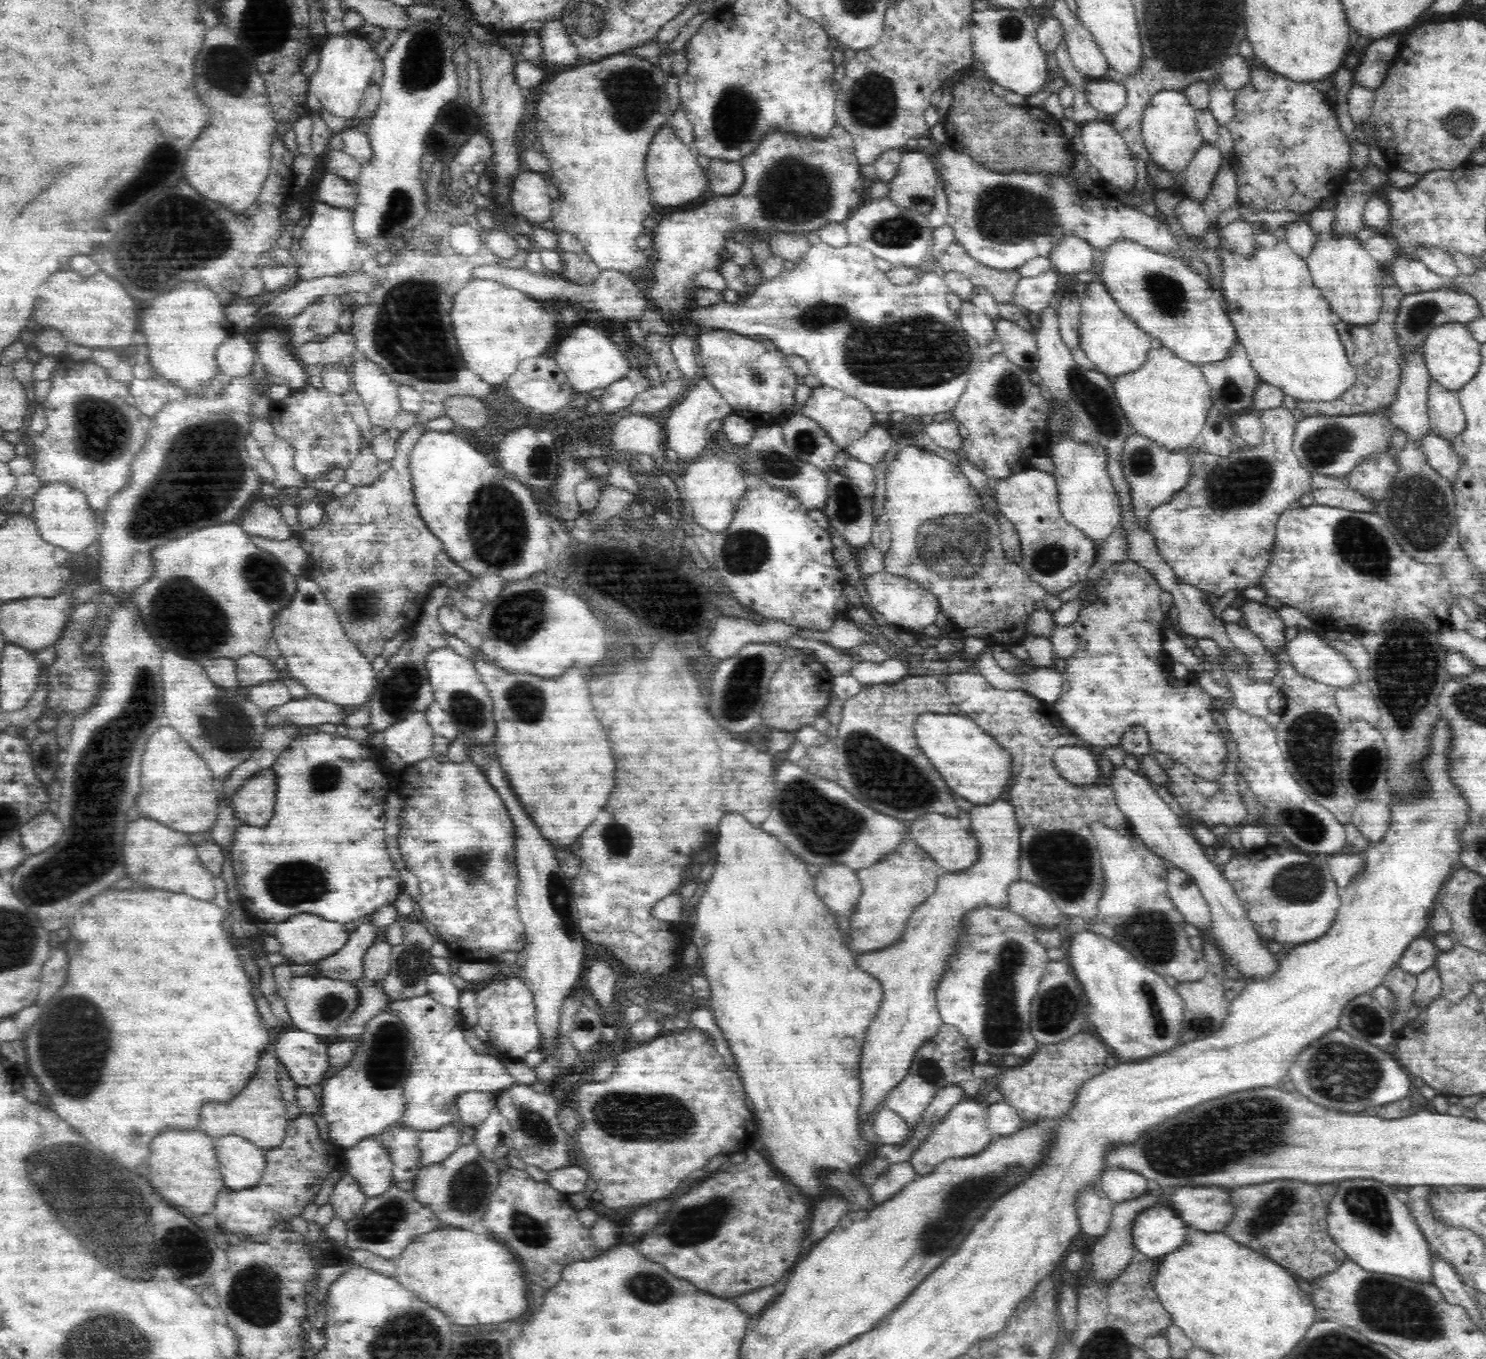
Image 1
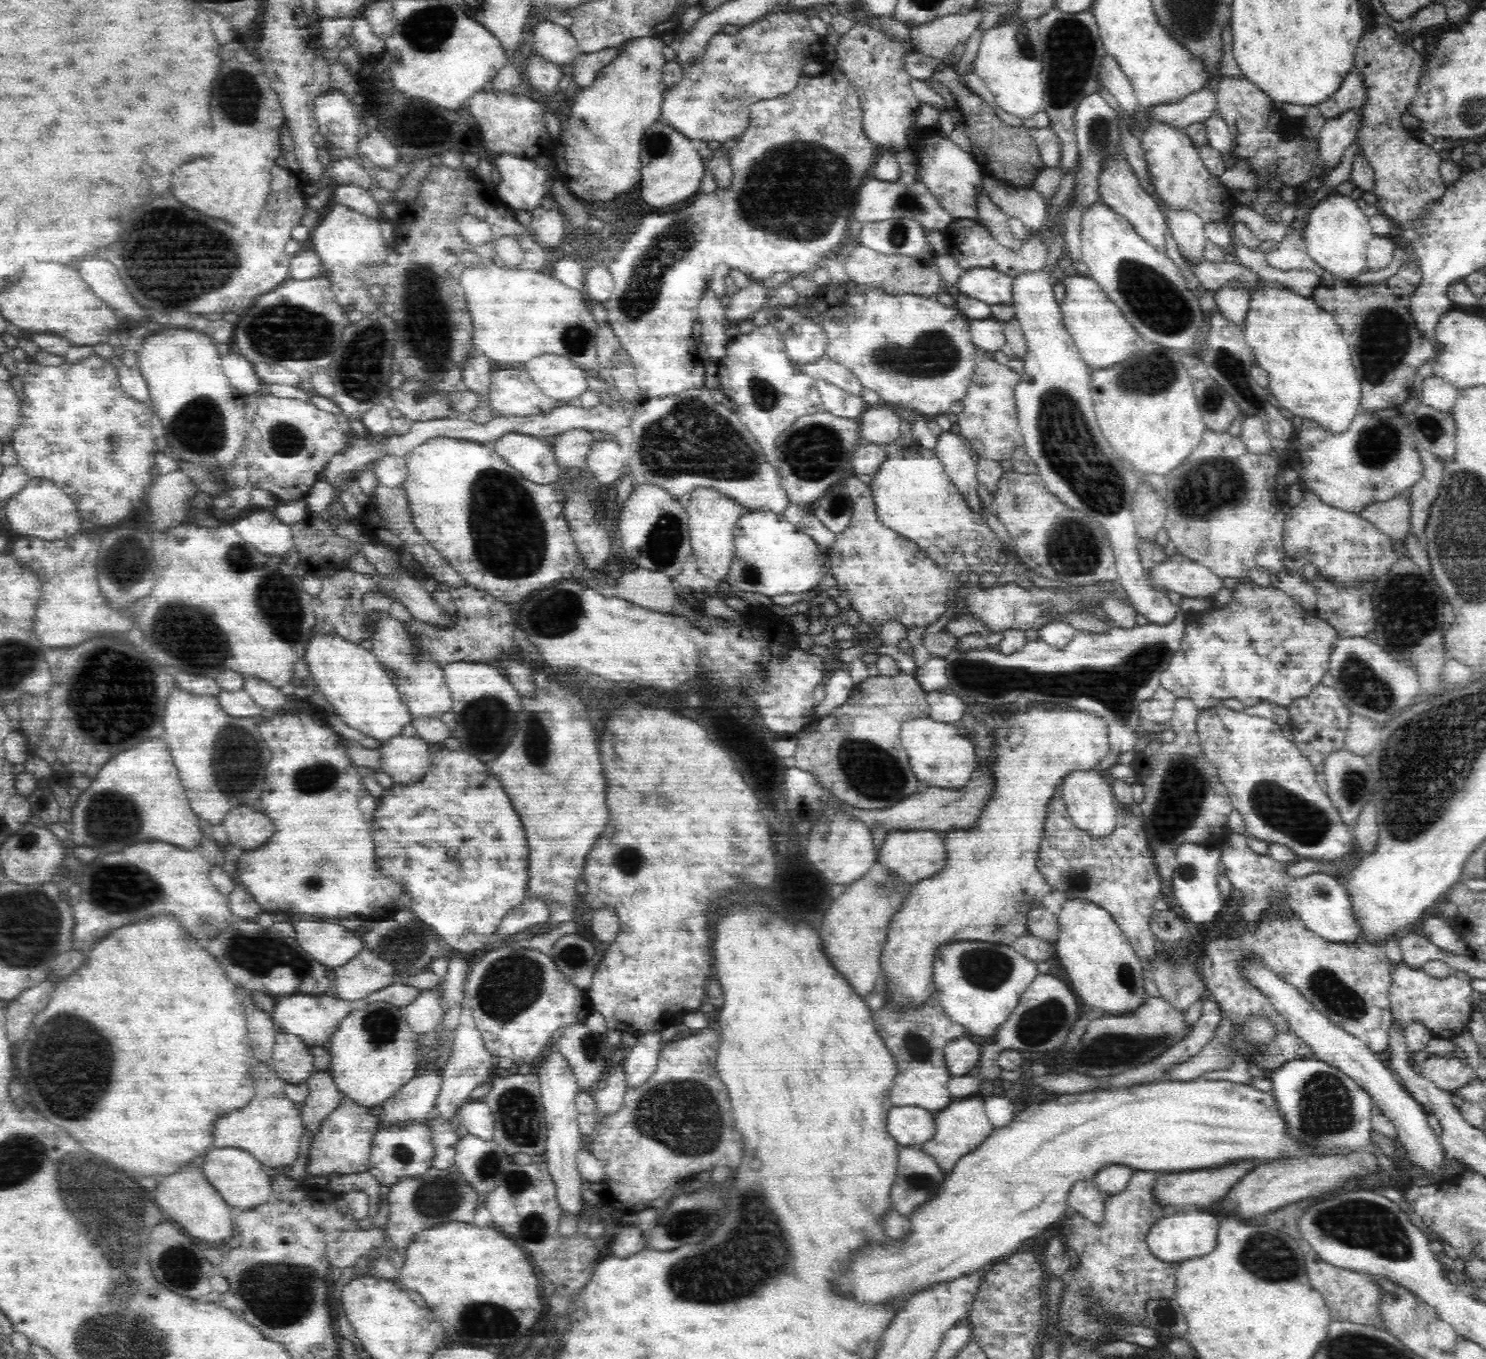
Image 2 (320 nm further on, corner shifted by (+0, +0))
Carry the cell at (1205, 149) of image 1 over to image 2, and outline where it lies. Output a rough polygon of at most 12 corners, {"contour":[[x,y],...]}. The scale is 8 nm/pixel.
{"contour":[[1172,207],[1164,219],[1180,251],[1200,257],[1207,222]]}

